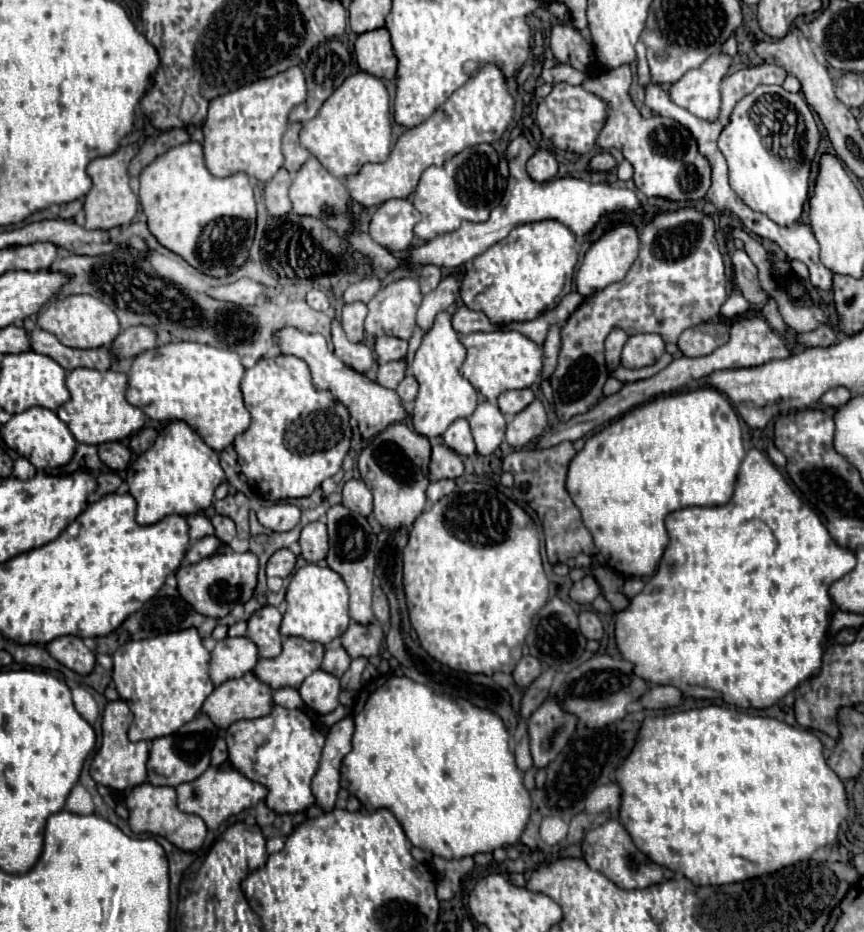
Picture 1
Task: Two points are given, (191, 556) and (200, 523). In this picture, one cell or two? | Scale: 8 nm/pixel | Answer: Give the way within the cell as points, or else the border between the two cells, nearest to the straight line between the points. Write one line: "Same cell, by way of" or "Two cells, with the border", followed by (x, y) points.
Two cells, with the border (191, 543), (194, 543), (196, 540), (199, 540), (200, 538), (215, 535)

